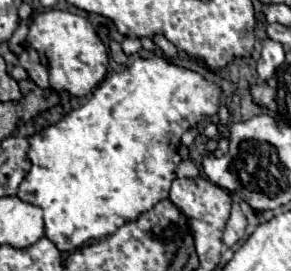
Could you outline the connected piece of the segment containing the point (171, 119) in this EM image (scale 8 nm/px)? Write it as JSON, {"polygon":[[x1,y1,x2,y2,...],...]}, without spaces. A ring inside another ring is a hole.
{"polygon":[[162,55,136,57,126,69,106,75,82,107,28,137,32,167,20,183,18,195,26,203,44,209,46,235,60,251,74,251,88,241,102,241,168,197,178,171,172,155,178,149,180,137,204,117,216,115,218,107,220,87,202,73,176,65]]}

